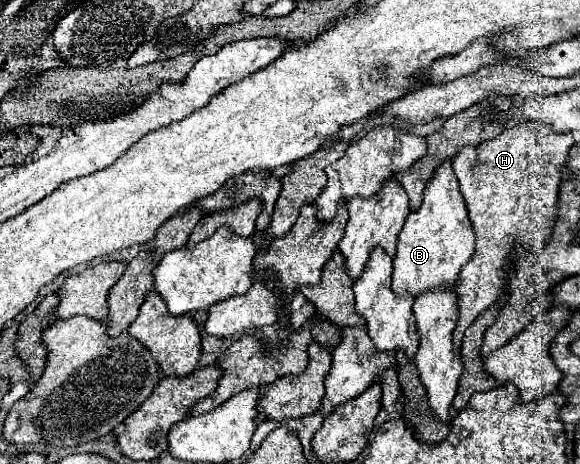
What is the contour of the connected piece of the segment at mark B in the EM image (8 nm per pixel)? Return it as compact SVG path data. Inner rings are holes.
M450 161L436 169L428 187L424 189L424 201L416 213L410 213L396 245L392 291L398 295L418 297L432 289L450 289L458 281L462 265L474 253L474 229L468 221L468 209L464 209L464 197L452 171Z

